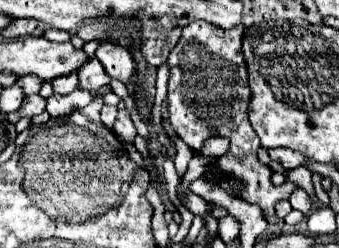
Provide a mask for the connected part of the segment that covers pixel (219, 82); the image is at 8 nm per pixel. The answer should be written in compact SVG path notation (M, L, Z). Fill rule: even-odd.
M196 20L182 30L178 44L168 56L168 114L172 130L192 148L192 152L200 152L202 144L206 144L208 138L228 138L228 152L222 154L214 164L218 172L222 172L220 178L236 180L242 186L238 198L260 206L266 216L272 216L276 212L276 204L280 200L286 200L296 186L292 182L274 186L272 170L256 156L260 140L248 120L250 86L246 62L242 56L242 36L244 26L224 32L204 20Z

